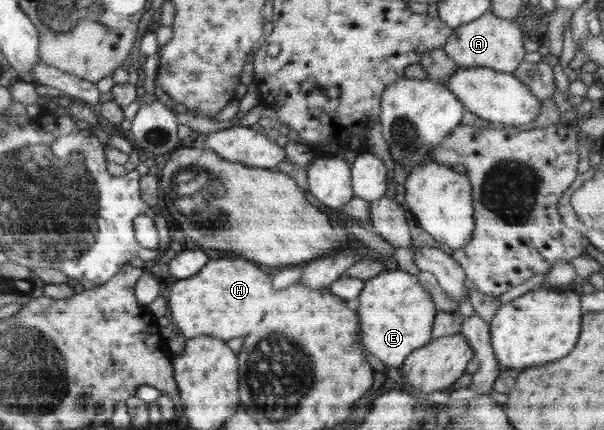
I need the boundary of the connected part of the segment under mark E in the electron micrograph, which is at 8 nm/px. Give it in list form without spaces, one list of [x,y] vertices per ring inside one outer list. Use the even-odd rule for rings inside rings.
[[[385,270],[368,279],[357,298],[363,327],[363,345],[385,365],[401,367],[411,351],[427,345],[432,340],[435,304],[431,294],[419,283],[418,277],[408,270]]]

